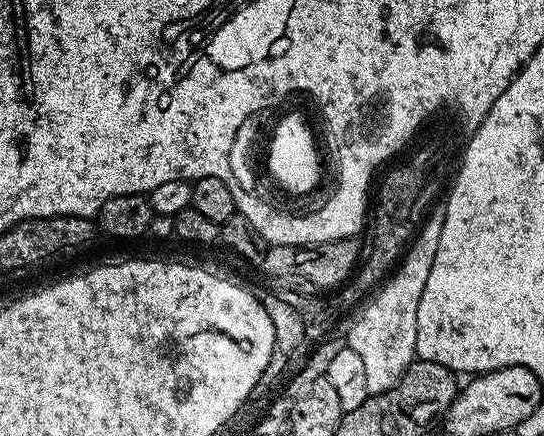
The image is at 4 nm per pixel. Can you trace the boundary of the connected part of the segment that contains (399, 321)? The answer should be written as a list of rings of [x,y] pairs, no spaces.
[[[444,212],[431,213],[412,238],[411,244],[404,250],[391,276],[364,302],[361,310],[365,310],[362,311],[361,318],[350,327],[349,333],[347,332],[347,347],[355,351],[359,359],[363,359],[370,390],[394,389],[407,367],[417,357],[415,335],[419,299],[423,299],[423,287],[427,287],[427,275],[431,275],[435,251],[439,251],[439,235],[443,231],[445,218]]]

